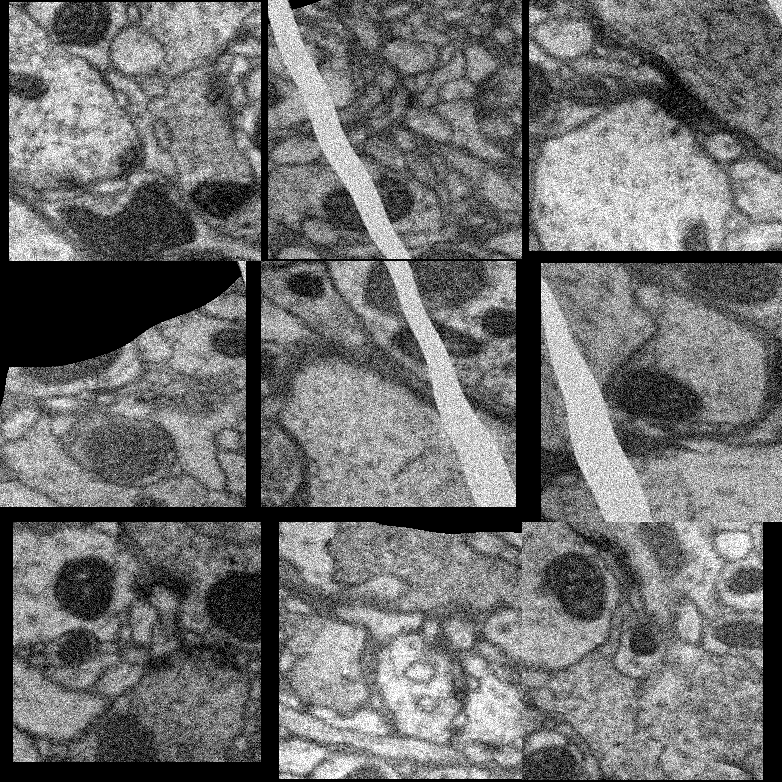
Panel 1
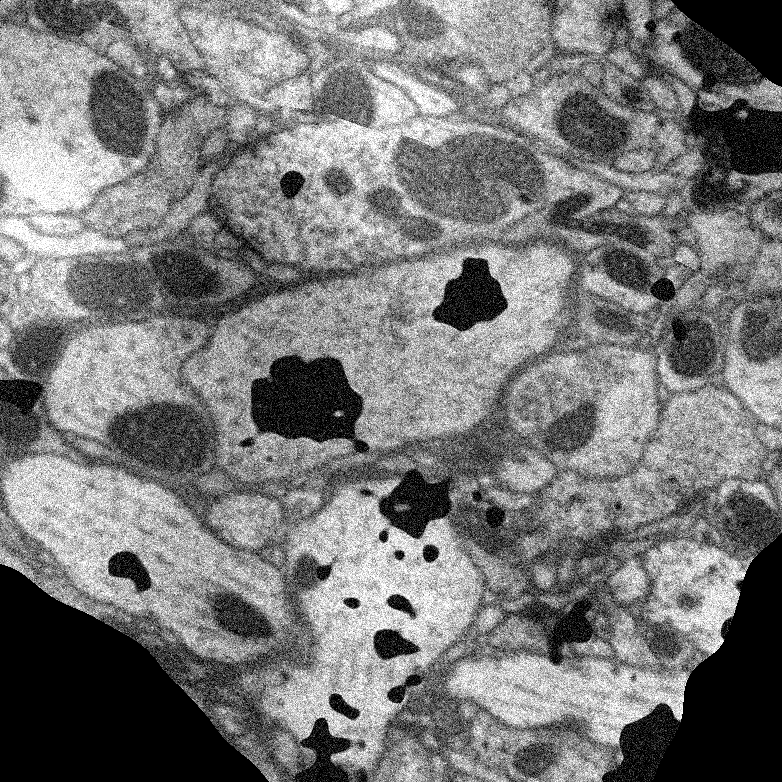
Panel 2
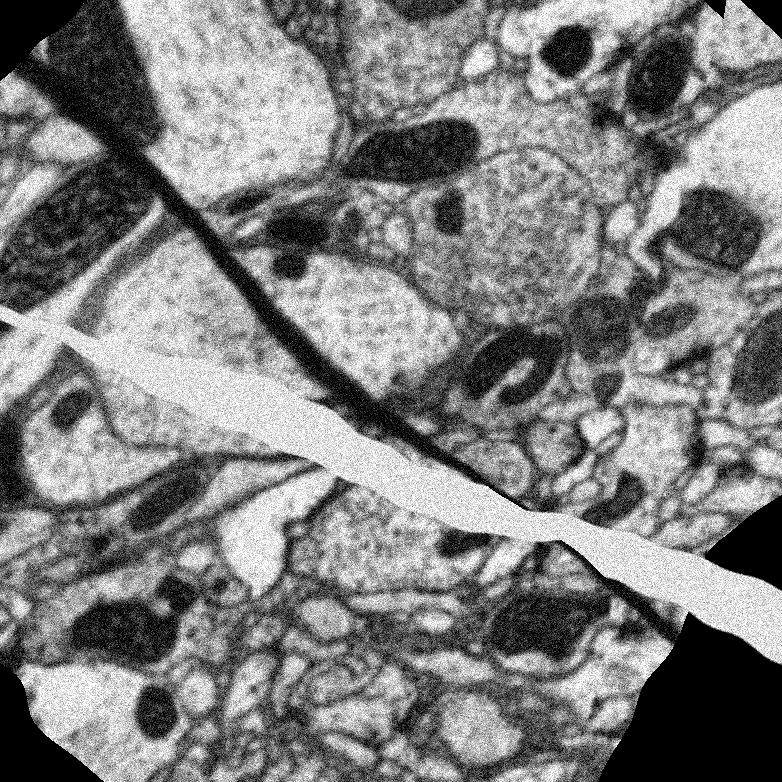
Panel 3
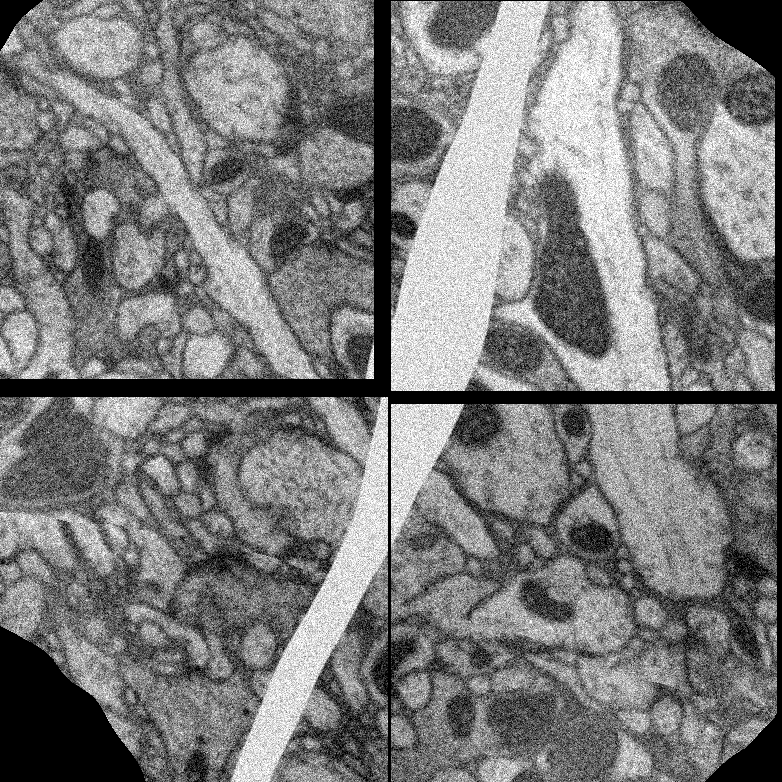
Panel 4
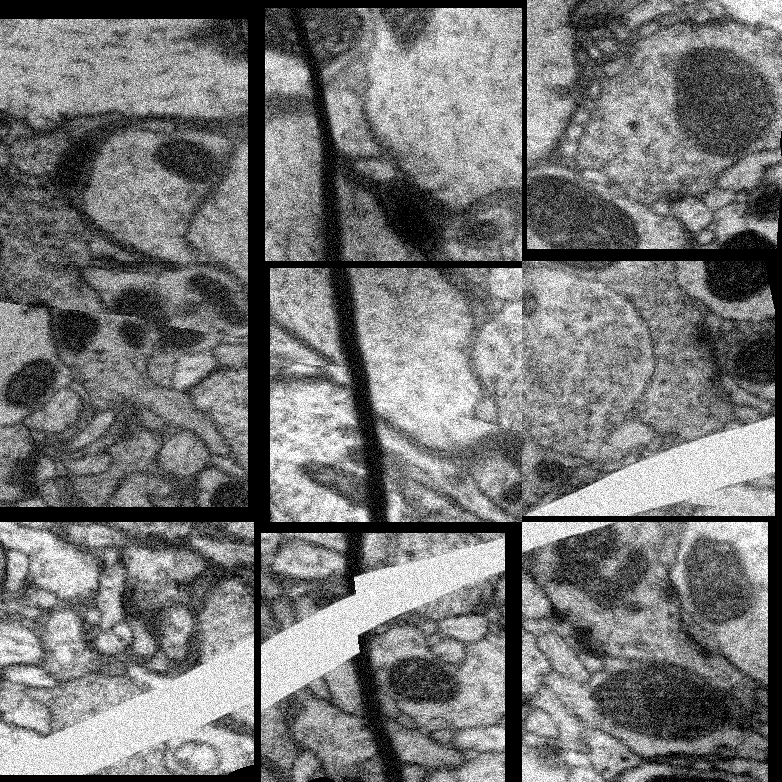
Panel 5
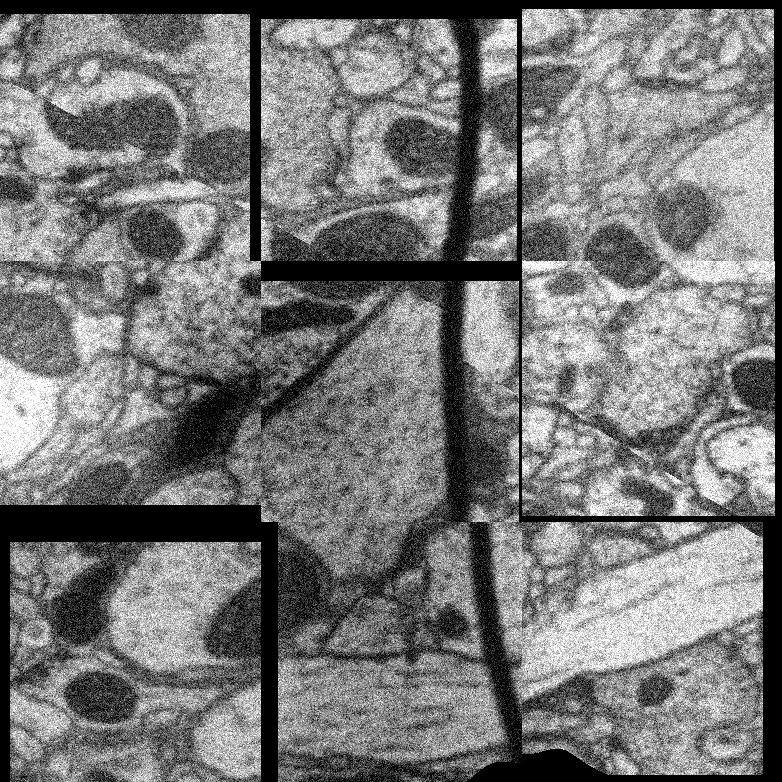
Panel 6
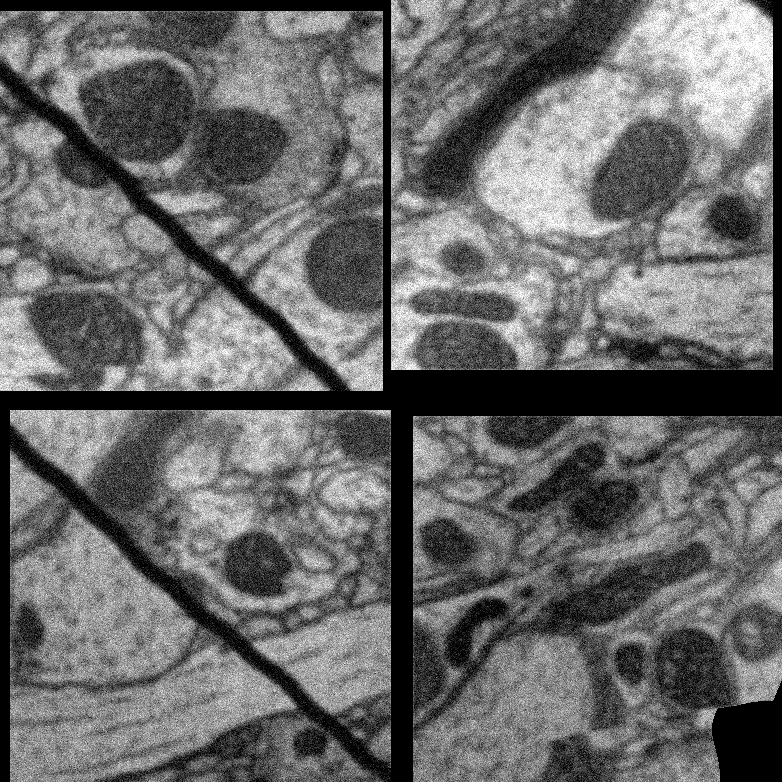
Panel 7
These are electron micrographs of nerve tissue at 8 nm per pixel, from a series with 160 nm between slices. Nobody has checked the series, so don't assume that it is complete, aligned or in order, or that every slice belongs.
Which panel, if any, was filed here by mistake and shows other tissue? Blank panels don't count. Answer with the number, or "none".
4

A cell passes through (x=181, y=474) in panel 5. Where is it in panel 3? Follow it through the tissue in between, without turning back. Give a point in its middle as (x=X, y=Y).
(x=327, y=617)

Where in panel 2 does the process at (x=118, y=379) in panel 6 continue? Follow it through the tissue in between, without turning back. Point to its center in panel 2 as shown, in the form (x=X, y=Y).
(x=142, y=201)

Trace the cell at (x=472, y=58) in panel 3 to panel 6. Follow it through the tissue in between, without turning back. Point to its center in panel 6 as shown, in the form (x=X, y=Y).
(x=716, y=490)

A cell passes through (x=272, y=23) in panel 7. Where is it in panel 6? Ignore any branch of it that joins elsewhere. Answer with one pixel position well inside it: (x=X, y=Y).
(x=317, y=34)

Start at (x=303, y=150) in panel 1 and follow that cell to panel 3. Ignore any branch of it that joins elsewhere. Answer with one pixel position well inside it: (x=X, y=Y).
(x=701, y=483)

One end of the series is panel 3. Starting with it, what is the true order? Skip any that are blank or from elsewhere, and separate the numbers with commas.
3, 5, 1, 2, 6, 7

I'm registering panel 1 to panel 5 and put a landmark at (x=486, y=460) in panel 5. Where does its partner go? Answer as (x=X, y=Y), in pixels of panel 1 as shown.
(x=313, y=382)

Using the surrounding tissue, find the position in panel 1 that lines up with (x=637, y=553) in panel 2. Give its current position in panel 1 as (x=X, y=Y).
(x=147, y=569)

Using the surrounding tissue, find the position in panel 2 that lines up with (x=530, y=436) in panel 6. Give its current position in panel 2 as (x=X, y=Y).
(x=540, y=477)

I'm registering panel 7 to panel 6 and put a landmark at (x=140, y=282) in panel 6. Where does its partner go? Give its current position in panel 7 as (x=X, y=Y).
(x=192, y=292)

